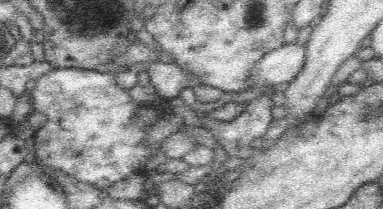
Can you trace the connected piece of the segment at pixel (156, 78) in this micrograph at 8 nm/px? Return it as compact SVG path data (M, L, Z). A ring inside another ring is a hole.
M156 60L147 67L146 71L157 96L166 102L178 97L183 89L189 86L190 75L176 62L164 63L161 60Z

